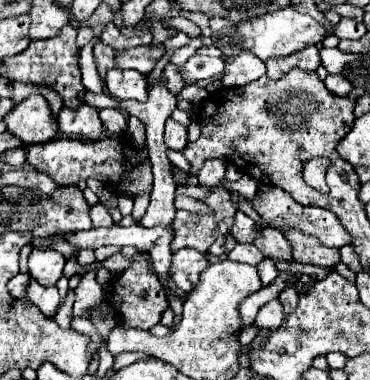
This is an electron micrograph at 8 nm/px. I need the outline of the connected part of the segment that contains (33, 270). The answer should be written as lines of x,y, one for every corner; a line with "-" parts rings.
33,250
29,256
29,274
43,286
55,286
63,276
65,256
55,250

